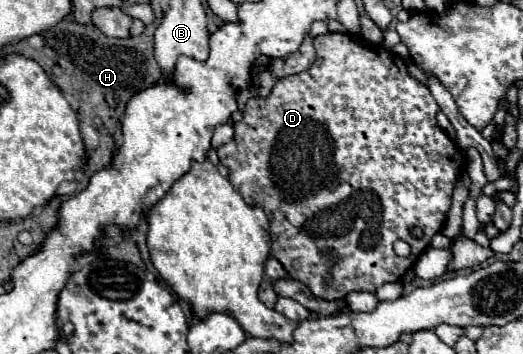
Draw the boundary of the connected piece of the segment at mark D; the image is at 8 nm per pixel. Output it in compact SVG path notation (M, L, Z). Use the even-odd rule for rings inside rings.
M330 32L326 36L316 36L314 48L316 48L316 62L308 70L278 80L266 98L250 98L246 102L244 118L234 124L234 130L236 130L234 140L220 146L218 156L220 156L220 162L228 168L228 180L240 192L240 196L248 204L260 206L266 212L266 216L270 220L270 236L272 236L270 254L284 266L284 270L288 270L288 276L292 280L306 284L314 296L332 302L336 298L344 298L350 292L376 292L382 284L400 280L402 274L416 262L416 258L430 244L432 236L444 228L444 222L446 222L446 216L448 216L448 210L452 204L454 182L456 182L456 176L458 176L460 164L462 164L462 152L446 136L446 132L438 126L438 122L436 122L438 104L434 102L430 90L426 86L418 84L408 74L406 62L398 54L394 54L392 50L386 50L378 44L372 44L358 34L348 34L348 32L342 32L342 34ZM414 226L422 230L420 238L416 238L410 232ZM396 240L404 240L410 244L410 248L412 248L410 256L402 258L394 252L392 246ZM326 272L330 272L334 278L334 282L330 286L322 284L322 274L326 274Z

